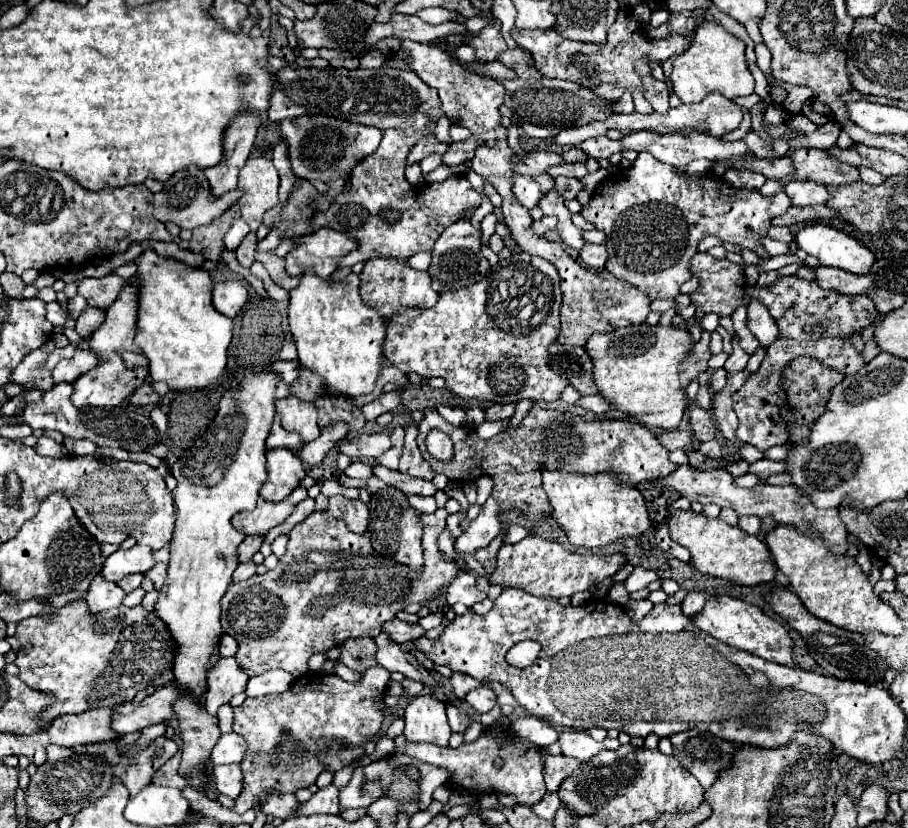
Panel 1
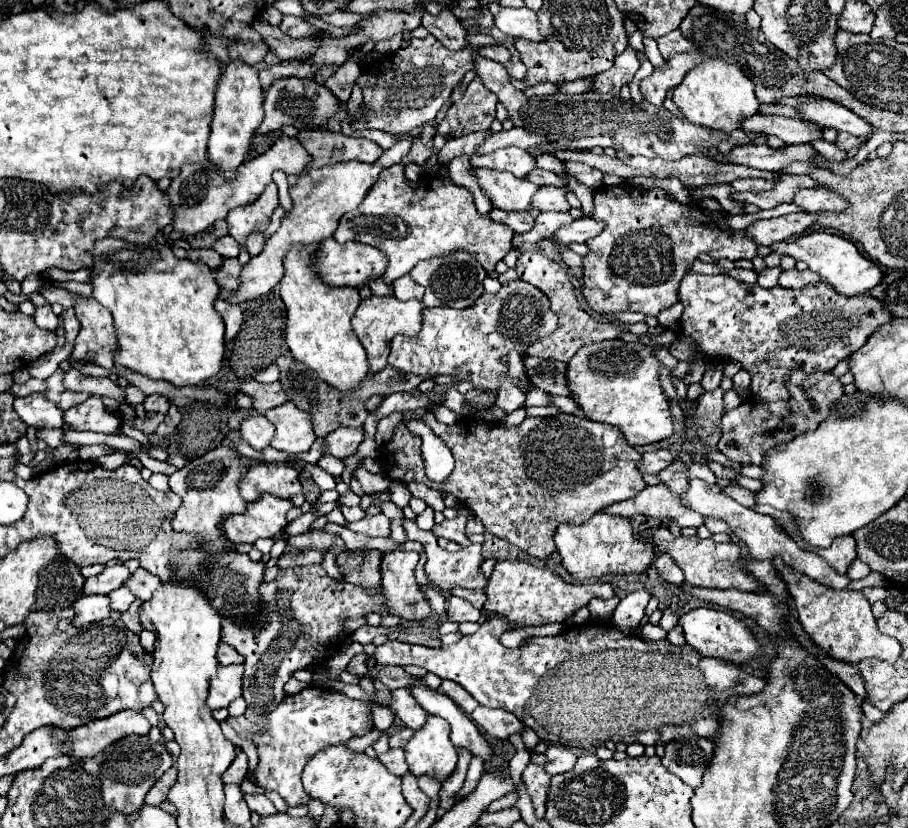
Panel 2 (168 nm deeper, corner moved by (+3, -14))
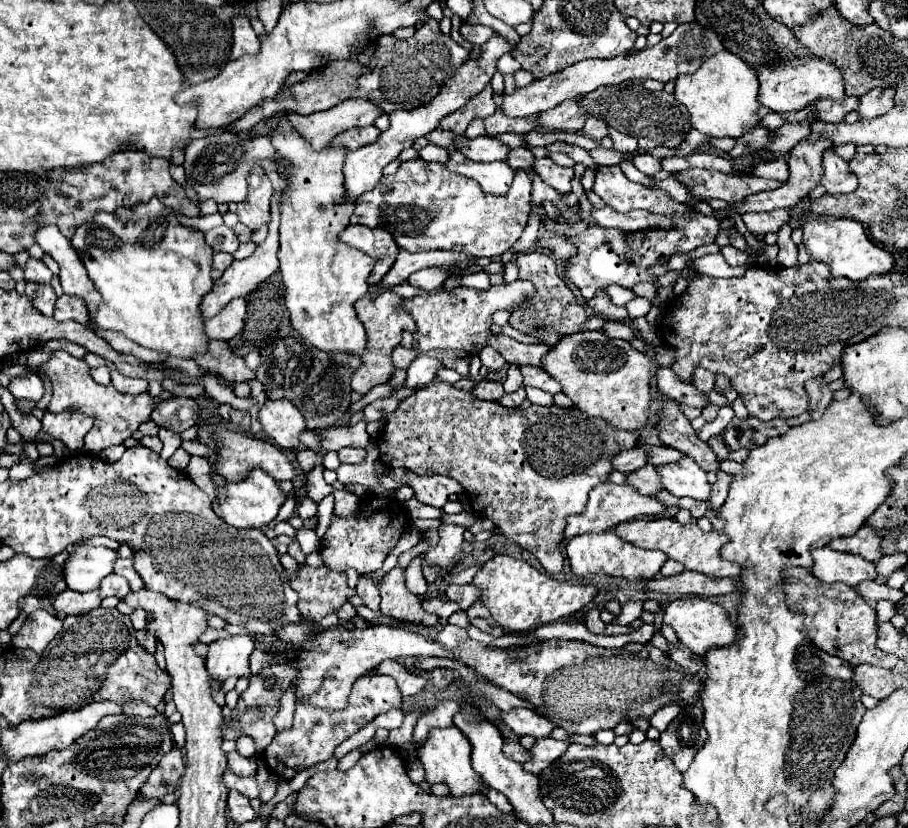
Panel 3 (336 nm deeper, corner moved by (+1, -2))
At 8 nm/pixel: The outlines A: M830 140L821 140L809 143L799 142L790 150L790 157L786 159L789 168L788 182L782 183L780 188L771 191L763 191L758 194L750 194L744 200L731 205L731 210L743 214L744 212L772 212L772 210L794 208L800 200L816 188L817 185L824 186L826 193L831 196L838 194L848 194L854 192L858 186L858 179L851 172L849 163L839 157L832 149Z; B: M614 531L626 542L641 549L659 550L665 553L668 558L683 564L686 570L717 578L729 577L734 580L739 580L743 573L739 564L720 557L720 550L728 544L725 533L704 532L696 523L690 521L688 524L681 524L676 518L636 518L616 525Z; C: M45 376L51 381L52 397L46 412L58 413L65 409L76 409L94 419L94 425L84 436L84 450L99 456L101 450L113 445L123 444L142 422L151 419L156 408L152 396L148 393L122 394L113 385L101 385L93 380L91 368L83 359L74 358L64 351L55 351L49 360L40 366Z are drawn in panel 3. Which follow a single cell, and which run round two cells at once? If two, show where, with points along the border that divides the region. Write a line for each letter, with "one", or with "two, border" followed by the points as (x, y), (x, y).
A: two, border (831, 149), (829, 148), (821, 156), (822, 173), (819, 180), (820, 184)
B: one
C: one

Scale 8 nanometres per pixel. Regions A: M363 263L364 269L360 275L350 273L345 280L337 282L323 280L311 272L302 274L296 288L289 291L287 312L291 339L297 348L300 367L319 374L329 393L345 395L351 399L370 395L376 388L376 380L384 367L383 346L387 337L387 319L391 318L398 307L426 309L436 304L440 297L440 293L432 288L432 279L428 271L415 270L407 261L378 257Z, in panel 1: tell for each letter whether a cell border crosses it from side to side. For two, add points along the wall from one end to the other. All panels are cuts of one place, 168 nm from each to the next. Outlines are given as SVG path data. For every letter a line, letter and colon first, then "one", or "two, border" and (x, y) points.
A: two, border (359, 275), (361, 298), (383, 317), (387, 318)

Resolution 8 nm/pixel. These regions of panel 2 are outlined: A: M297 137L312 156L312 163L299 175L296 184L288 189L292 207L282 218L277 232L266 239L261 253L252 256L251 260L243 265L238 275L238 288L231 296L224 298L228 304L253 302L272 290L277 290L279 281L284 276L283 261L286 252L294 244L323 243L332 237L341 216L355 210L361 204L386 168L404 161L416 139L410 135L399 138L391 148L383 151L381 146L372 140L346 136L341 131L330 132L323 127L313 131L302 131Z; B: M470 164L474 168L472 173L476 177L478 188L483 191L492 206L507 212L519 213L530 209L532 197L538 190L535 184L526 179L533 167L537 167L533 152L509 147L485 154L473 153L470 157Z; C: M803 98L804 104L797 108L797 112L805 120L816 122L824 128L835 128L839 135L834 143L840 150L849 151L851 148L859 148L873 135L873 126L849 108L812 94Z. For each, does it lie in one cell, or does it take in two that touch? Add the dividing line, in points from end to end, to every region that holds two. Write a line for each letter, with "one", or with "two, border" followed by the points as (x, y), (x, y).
A: two, border (383, 151), (376, 159), (369, 162), (344, 160), (321, 167), (311, 166), (308, 168)
B: two, border (474, 169), (478, 166), (488, 167), (509, 171), (517, 177), (525, 178)
C: two, border (838, 132), (843, 130), (855, 135), (864, 135), (868, 138)

